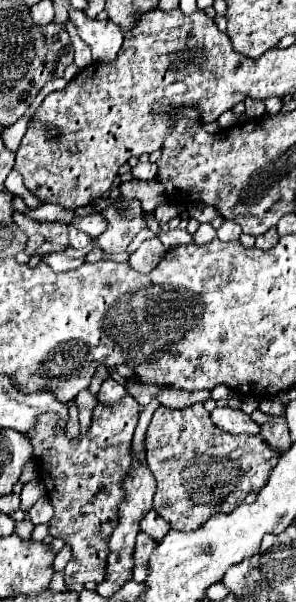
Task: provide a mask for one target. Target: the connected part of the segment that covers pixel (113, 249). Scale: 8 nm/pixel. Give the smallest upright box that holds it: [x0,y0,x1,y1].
[95,197,147,255]

